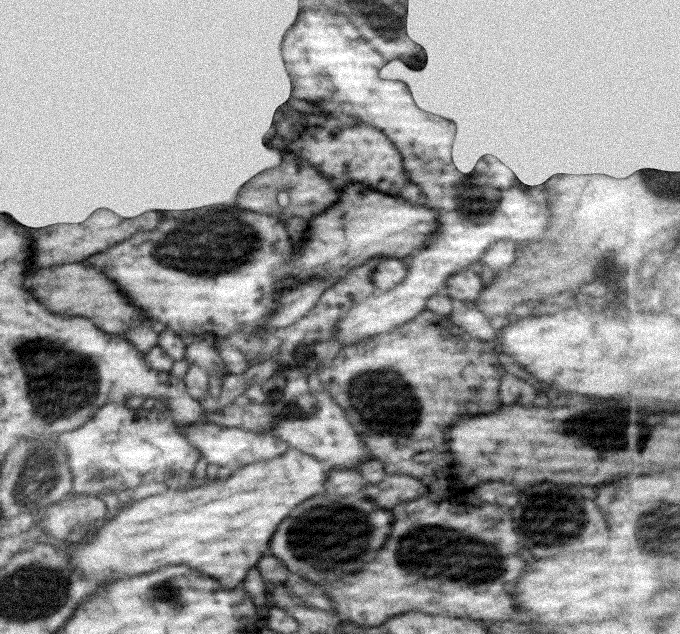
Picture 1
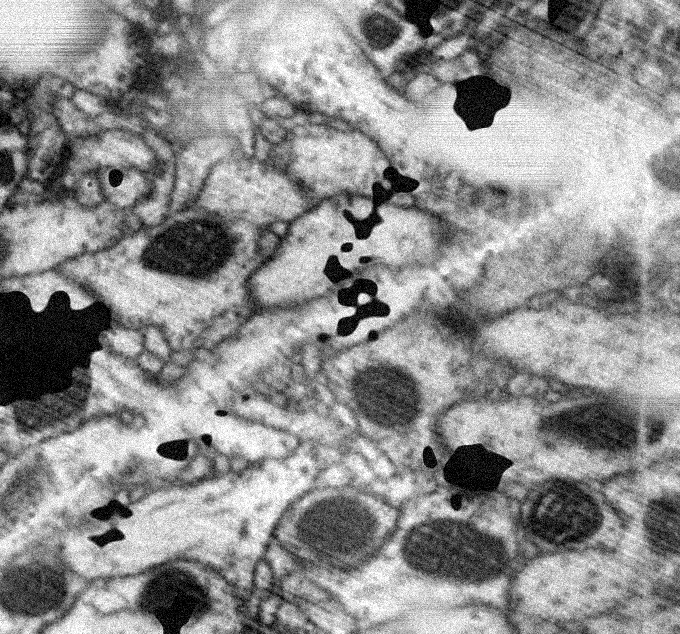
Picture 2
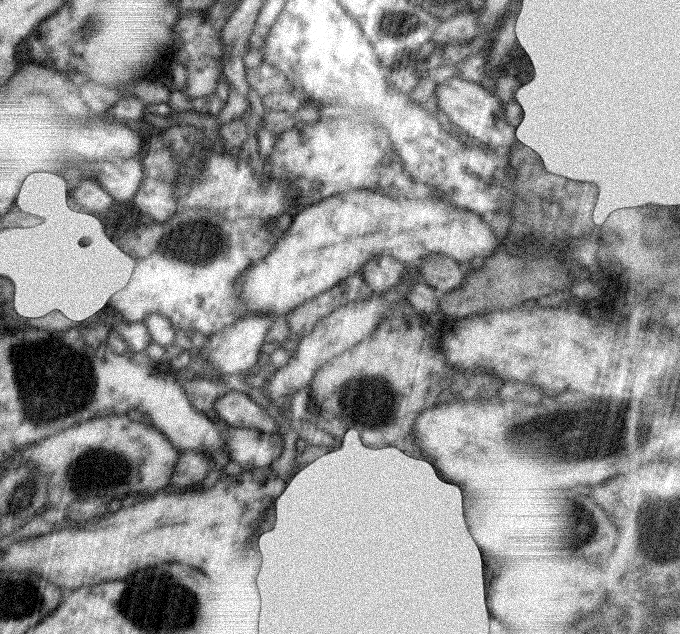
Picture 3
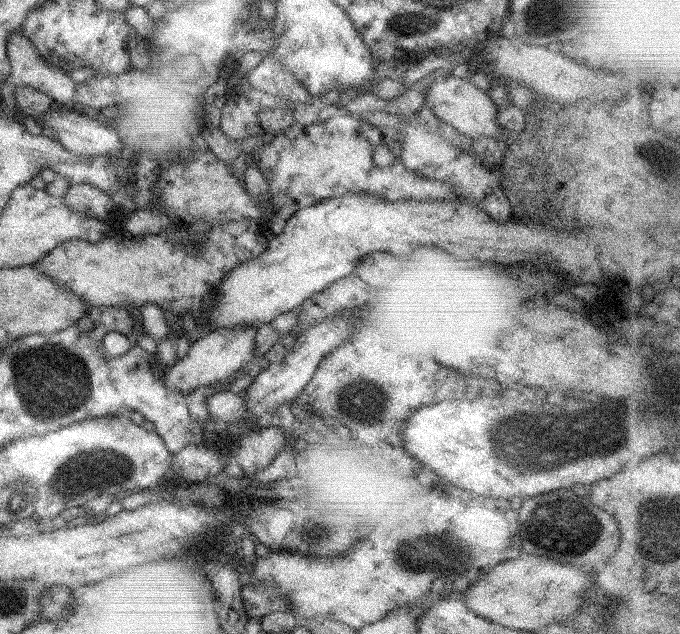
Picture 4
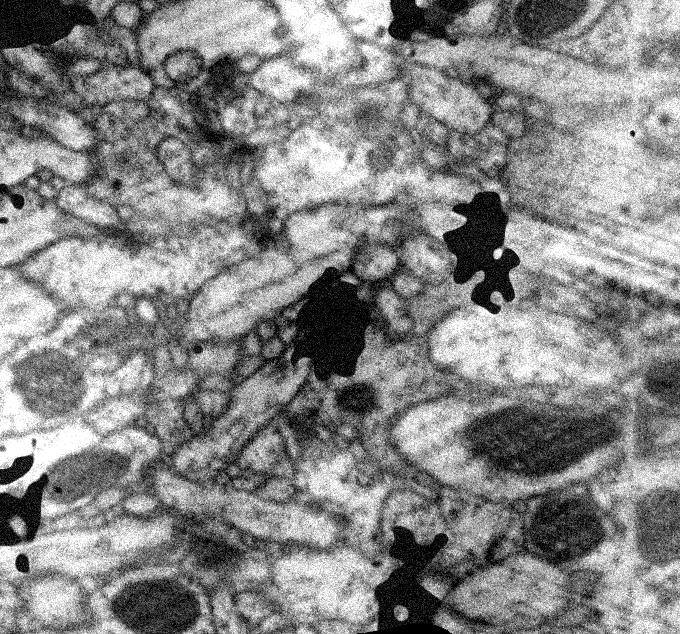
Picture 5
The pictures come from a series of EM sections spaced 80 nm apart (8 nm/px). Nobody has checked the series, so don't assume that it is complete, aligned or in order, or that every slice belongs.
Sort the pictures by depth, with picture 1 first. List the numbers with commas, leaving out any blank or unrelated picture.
1, 2, 3, 4, 5

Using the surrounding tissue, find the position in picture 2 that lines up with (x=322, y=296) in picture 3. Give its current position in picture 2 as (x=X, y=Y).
(x=315, y=306)

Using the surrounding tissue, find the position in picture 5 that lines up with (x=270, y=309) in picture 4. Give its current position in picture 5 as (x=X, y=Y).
(x=270, y=309)

